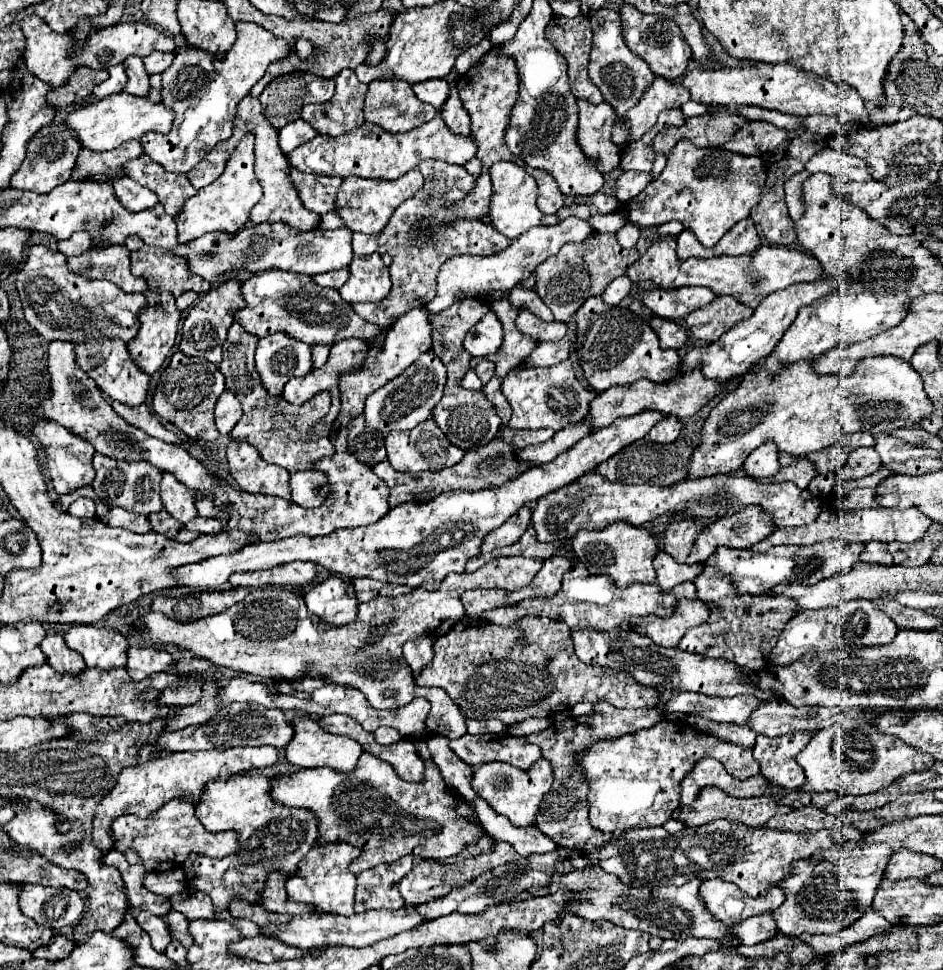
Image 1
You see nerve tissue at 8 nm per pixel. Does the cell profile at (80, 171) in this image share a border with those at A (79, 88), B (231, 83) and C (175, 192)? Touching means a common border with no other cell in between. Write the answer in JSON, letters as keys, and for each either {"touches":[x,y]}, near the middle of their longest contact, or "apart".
{"A":"apart","B":{"touches":[141,145]},"C":{"touches":[127,161]}}

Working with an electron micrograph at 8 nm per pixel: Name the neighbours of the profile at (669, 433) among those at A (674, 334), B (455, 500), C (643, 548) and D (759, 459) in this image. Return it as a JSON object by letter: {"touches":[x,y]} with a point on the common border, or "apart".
{"A":"apart","B":{"touches":[656,423]},"C":"apart","D":"apart"}

